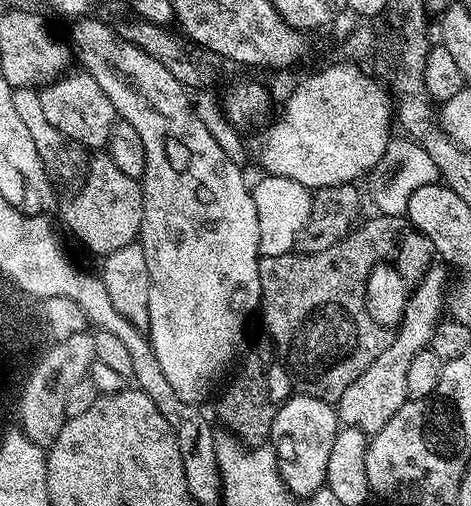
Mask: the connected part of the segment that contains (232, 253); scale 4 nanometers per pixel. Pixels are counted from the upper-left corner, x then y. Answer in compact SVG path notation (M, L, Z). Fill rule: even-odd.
M80 18L75 21L76 29L72 32L70 48L74 53L74 60L83 71L87 72L90 78L94 78L103 93L116 111L119 119L130 122L134 130L138 130L138 138L142 138L142 150L144 151L144 174L142 177L142 191L144 201L142 210L142 226L138 243L144 250L146 258L146 270L148 271L148 328L146 335L149 343L152 344L153 352L157 355L158 363L162 366L162 371L166 380L170 382L173 389L180 399L188 403L199 405L200 400L208 396L208 387L216 380L216 375L231 362L236 356L236 347L244 340L244 327L248 324L248 315L255 313L262 304L262 277L258 274L258 262L260 261L260 247L258 246L258 210L254 210L254 198L249 181L244 181L244 172L228 157L228 152L216 141L216 136L204 125L204 120L192 109L192 100L189 89L181 85L177 78L169 73L157 62L155 58L150 58L145 50L140 50L138 46L132 45L125 38L120 37L110 26L99 18Z

